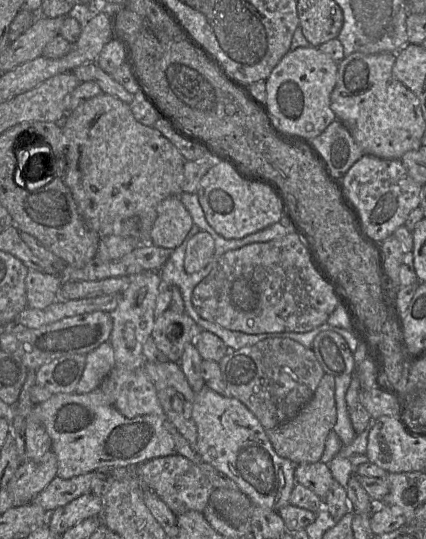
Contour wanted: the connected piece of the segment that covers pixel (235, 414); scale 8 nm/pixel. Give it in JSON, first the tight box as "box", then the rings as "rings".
{"box":[192,385,296,512],"rings":[[[205,385],[195,394],[192,418],[197,428],[194,450],[205,462],[232,479],[253,505],[278,512],[279,509],[291,504],[290,496],[296,484],[296,465],[275,452],[267,436],[267,431],[243,403],[235,398],[222,396]]]}

